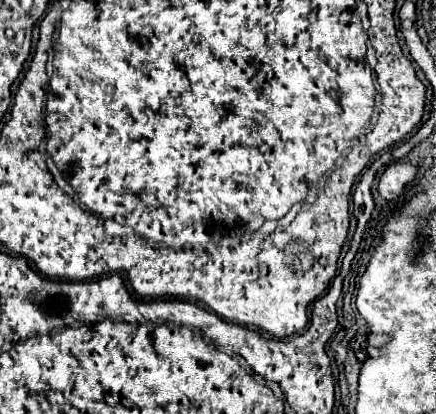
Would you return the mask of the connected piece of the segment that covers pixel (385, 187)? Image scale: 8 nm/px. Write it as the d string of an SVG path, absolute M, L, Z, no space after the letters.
M405 161L391 163L379 179L379 195L383 199L395 199L403 191L403 187L415 177L415 173L417 167L413 167L411 163Z

